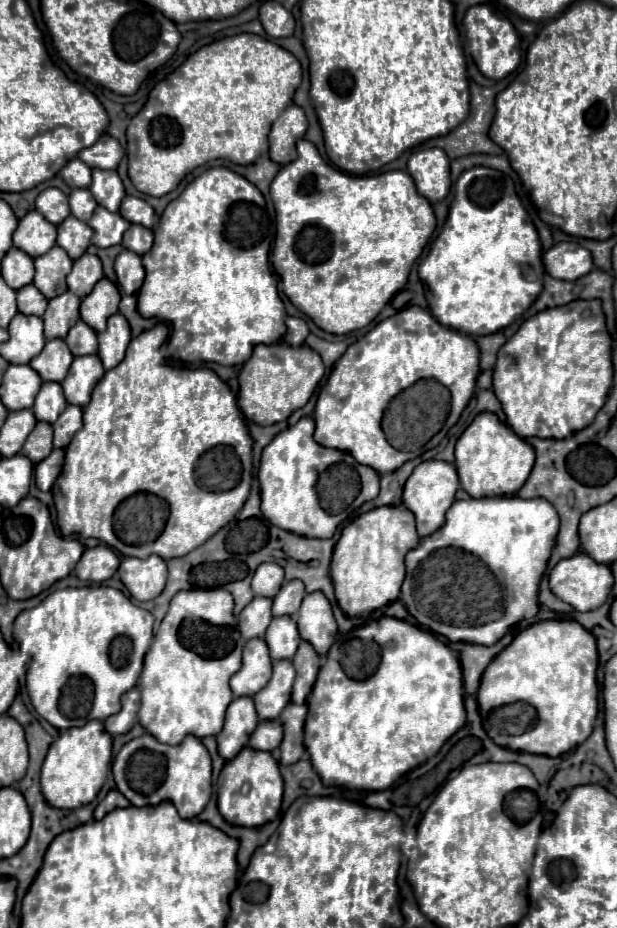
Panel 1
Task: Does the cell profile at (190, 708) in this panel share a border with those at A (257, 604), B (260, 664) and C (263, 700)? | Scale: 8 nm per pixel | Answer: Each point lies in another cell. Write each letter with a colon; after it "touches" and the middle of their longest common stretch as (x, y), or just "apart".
A: touches (240, 631)
B: touches (237, 670)
C: apart

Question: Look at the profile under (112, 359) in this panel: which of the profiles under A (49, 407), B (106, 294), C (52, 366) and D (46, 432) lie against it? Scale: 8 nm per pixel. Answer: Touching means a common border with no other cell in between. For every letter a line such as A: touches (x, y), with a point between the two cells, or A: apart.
A: apart
B: touches (106, 322)
C: apart
D: apart

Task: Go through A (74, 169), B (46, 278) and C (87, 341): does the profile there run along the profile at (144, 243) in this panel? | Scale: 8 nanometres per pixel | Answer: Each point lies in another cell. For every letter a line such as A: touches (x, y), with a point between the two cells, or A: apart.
A: apart
B: apart
C: apart

